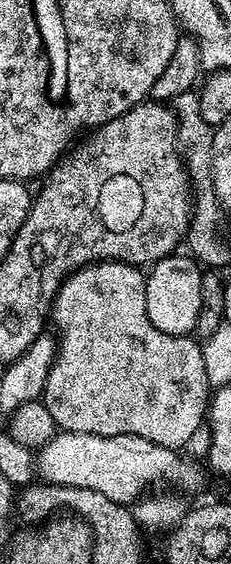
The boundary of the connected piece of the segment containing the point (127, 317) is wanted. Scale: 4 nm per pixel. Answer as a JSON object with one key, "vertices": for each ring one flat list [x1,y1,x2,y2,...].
{"vertices":[[92,262,89,266,83,266,75,273,68,276,59,285,59,291,55,301,51,303,50,321,55,321,54,329,57,331,59,350,55,354,55,363,49,372,49,380,45,380,42,401,45,408,49,408,49,416,53,416,56,427,60,431,85,432,97,436,141,436,153,444,170,446,172,448,183,448,189,436,196,432,197,428,204,425,209,409,209,399,213,393,213,385,206,375,205,356,203,347,194,337,182,334,166,334,157,328,149,320,145,312,145,284,146,273,138,266,131,266,127,262]]}

